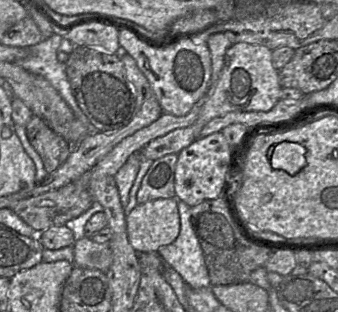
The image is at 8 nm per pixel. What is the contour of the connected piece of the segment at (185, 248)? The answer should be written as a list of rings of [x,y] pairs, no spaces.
[[[177,200],[180,216],[180,232],[176,240],[159,248],[158,254],[175,270],[185,284],[194,289],[209,287],[210,279],[204,263],[198,237],[190,221],[191,207]]]

